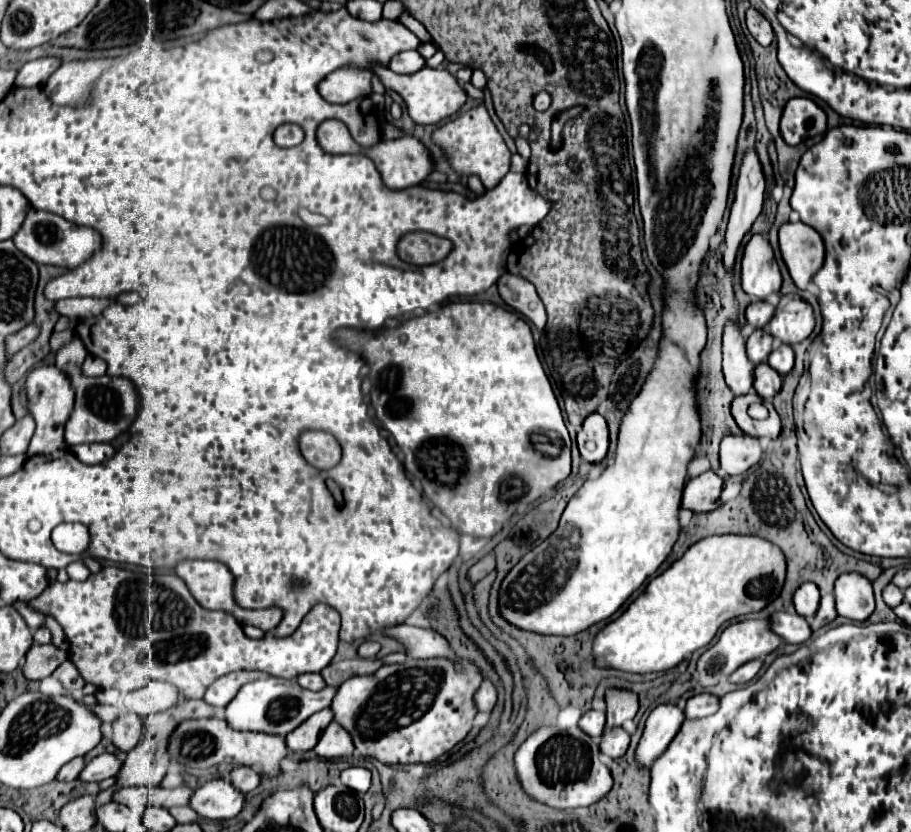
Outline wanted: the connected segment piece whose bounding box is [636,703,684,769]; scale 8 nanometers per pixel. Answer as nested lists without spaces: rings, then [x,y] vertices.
[[[674,703],[658,705],[650,713],[644,727],[644,735],[636,747],[636,765],[650,769],[654,761],[668,749],[682,723],[684,715],[678,705]]]

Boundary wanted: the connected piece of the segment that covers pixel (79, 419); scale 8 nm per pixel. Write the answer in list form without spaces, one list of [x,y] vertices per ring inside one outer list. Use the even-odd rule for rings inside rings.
[[[74,339],[72,343],[64,345],[56,353],[56,367],[70,375],[74,393],[76,393],[74,411],[66,423],[66,433],[64,433],[68,447],[82,445],[82,443],[96,443],[96,441],[108,443],[108,441],[116,439],[118,435],[122,435],[130,429],[130,425],[134,423],[134,419],[138,415],[138,407],[140,407],[140,397],[130,379],[110,377],[110,375],[104,375],[98,379],[86,379],[80,373],[82,361],[84,361],[84,345],[80,339]]]

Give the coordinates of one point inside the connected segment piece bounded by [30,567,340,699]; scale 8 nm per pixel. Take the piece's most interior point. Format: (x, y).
(113, 644)

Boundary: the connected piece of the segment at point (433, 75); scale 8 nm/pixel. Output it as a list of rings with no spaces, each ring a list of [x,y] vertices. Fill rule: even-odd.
[[[374,61],[370,63],[370,69],[374,75],[380,77],[384,89],[392,89],[398,95],[402,95],[408,115],[414,123],[420,125],[436,125],[438,121],[442,121],[444,117],[456,113],[464,101],[466,101],[466,93],[464,89],[456,83],[456,79],[446,71],[446,69],[432,69],[432,67],[422,67],[418,73],[412,75],[398,75],[394,71],[390,71],[388,67],[384,67],[382,63]]]

